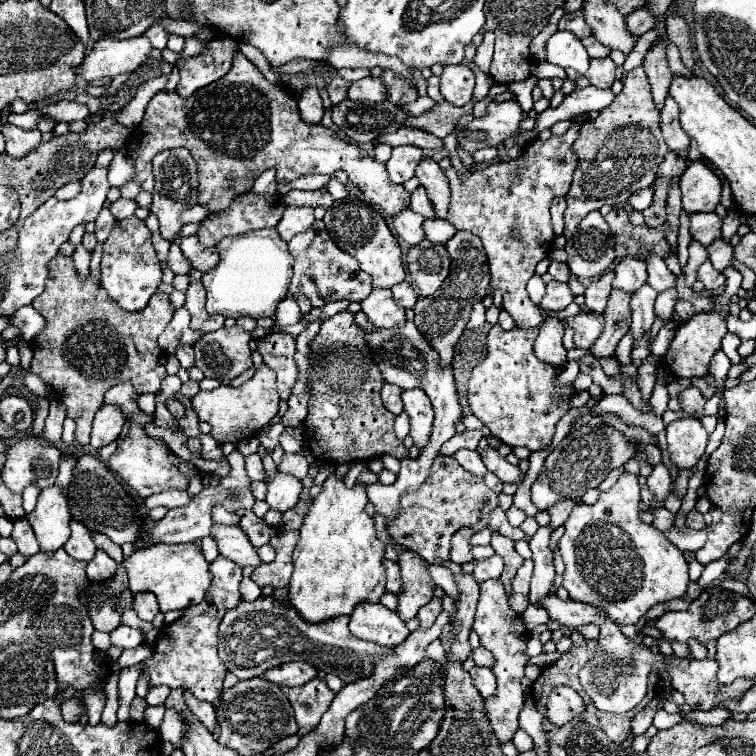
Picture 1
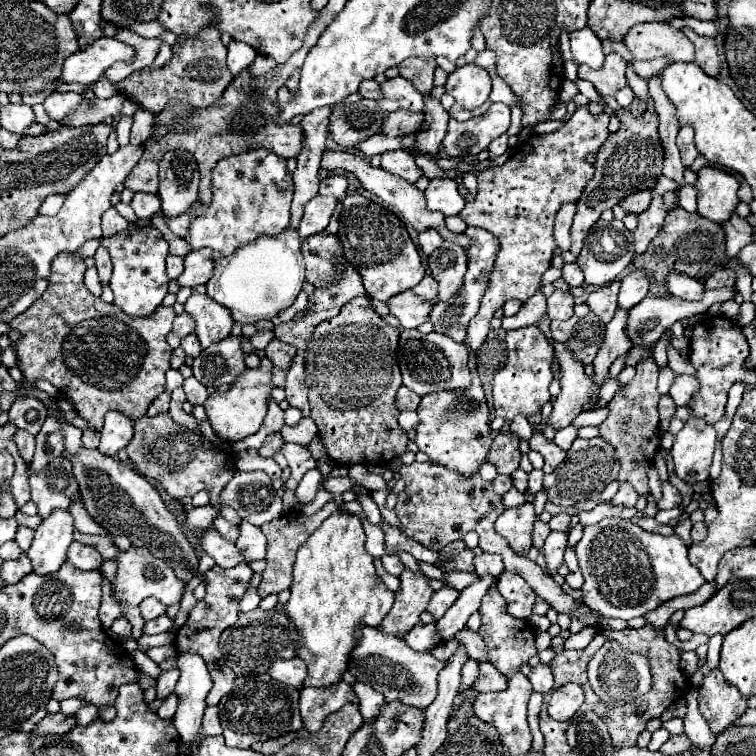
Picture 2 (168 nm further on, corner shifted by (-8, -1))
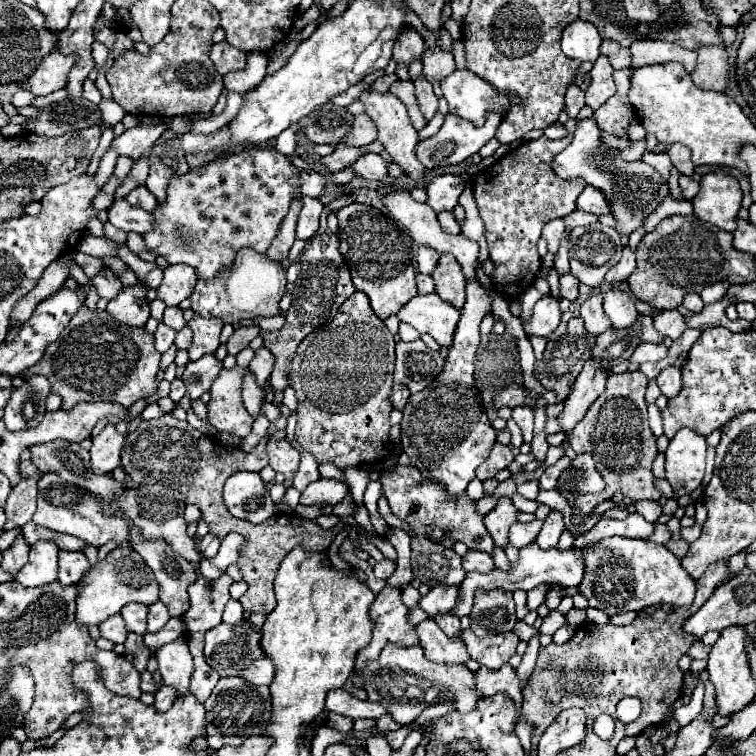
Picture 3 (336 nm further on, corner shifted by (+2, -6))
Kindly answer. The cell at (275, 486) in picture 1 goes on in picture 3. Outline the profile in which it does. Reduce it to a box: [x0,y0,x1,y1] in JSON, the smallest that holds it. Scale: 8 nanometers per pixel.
[300,479,350,505]

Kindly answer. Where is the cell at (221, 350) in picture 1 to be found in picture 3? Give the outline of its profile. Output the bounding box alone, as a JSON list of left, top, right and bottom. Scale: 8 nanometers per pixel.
[182,355,222,399]

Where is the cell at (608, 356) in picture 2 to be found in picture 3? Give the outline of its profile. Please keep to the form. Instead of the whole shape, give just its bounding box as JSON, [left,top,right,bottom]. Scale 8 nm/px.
[558,363,606,431]

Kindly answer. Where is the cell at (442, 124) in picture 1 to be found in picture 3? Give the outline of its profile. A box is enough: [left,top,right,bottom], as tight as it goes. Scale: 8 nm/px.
[342,113,376,147]

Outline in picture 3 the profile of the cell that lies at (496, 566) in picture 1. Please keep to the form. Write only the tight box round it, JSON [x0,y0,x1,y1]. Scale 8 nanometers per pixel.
[462,551,494,573]

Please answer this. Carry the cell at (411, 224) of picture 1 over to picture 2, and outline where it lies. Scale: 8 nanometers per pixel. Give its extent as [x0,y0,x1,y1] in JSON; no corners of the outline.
[418,228,442,256]

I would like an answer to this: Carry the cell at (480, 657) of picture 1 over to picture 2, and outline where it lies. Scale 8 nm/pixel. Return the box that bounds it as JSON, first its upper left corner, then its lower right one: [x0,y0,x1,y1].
[456,630,488,662]

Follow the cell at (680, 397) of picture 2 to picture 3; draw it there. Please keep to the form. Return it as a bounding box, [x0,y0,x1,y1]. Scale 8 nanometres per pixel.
[656,367,682,399]

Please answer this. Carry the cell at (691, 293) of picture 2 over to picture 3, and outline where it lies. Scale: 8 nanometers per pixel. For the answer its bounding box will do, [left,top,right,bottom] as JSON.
[682,293,704,313]

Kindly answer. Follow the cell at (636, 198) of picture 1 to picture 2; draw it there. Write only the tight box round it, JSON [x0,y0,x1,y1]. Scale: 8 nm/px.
[620,190,654,214]

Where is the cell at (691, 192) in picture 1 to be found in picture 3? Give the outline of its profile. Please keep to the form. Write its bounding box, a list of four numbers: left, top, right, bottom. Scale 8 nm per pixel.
[692,169,742,231]

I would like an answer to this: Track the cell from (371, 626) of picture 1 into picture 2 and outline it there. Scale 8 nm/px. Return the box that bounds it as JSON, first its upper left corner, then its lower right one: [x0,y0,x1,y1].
[402,624,440,652]

